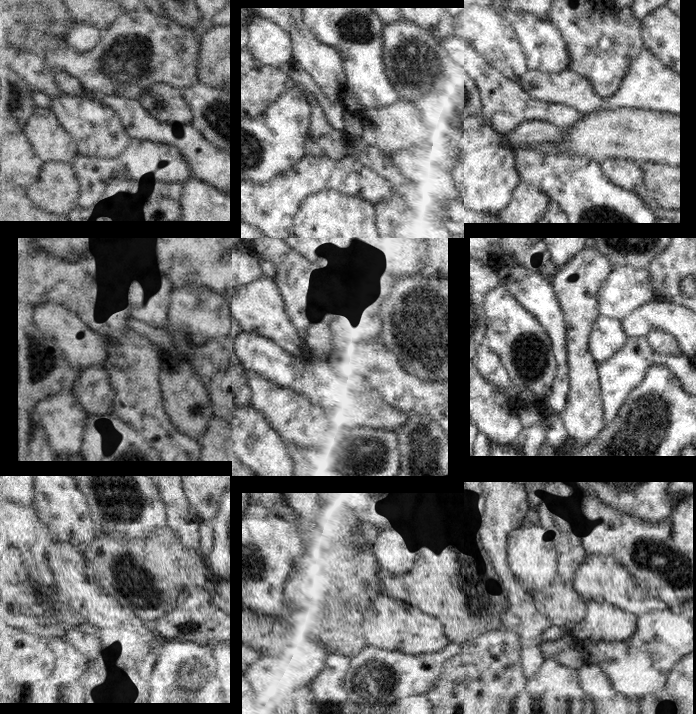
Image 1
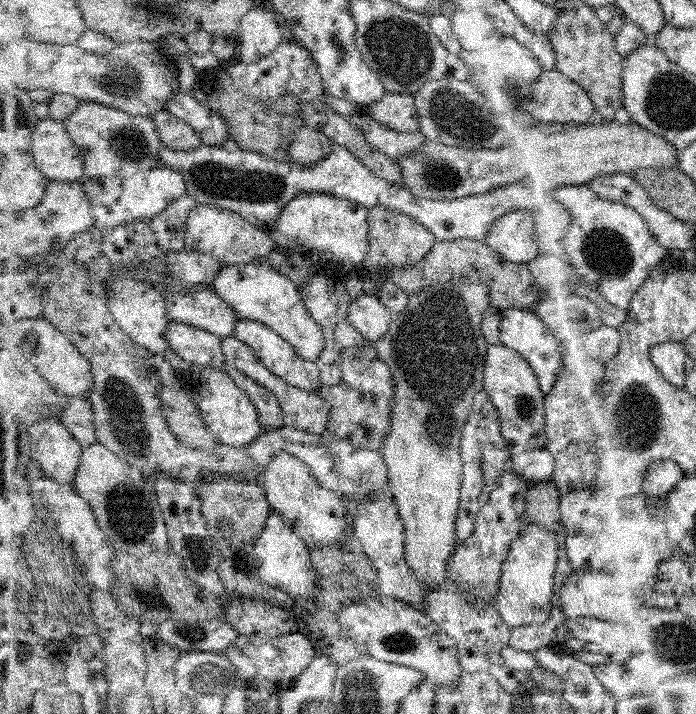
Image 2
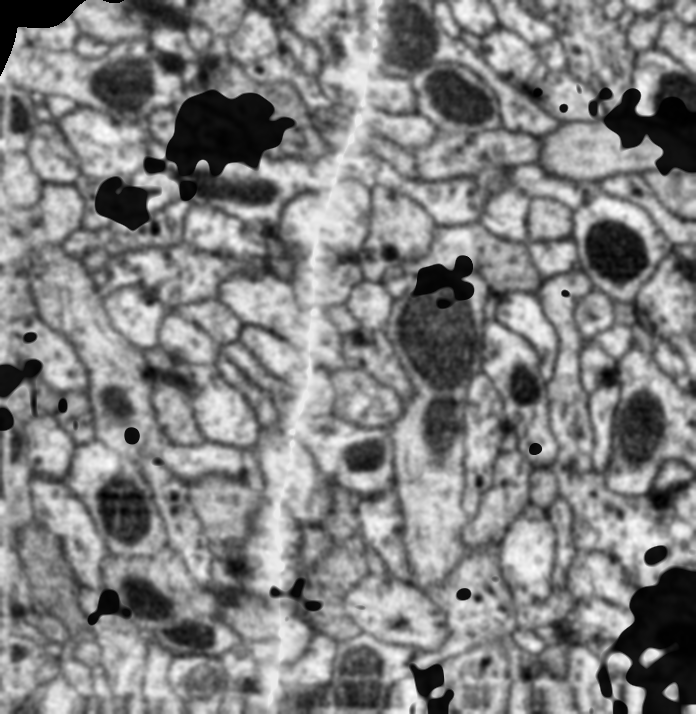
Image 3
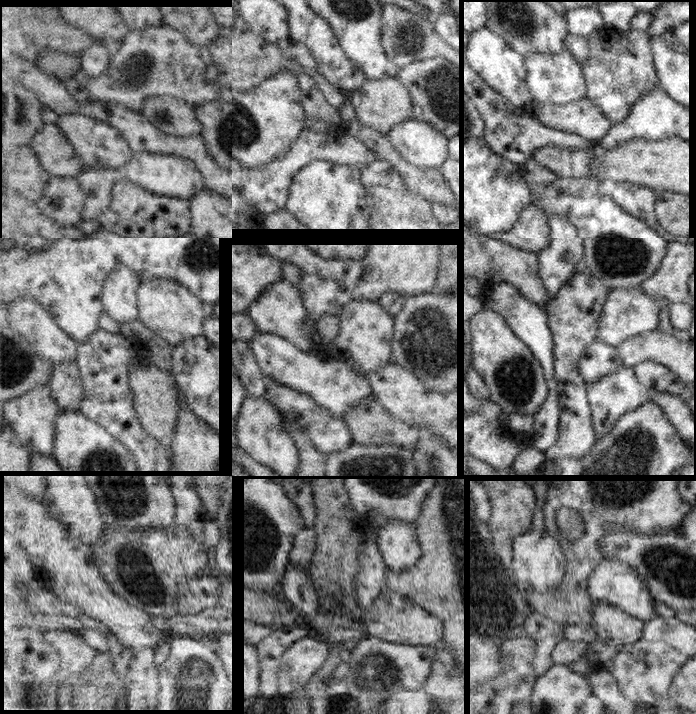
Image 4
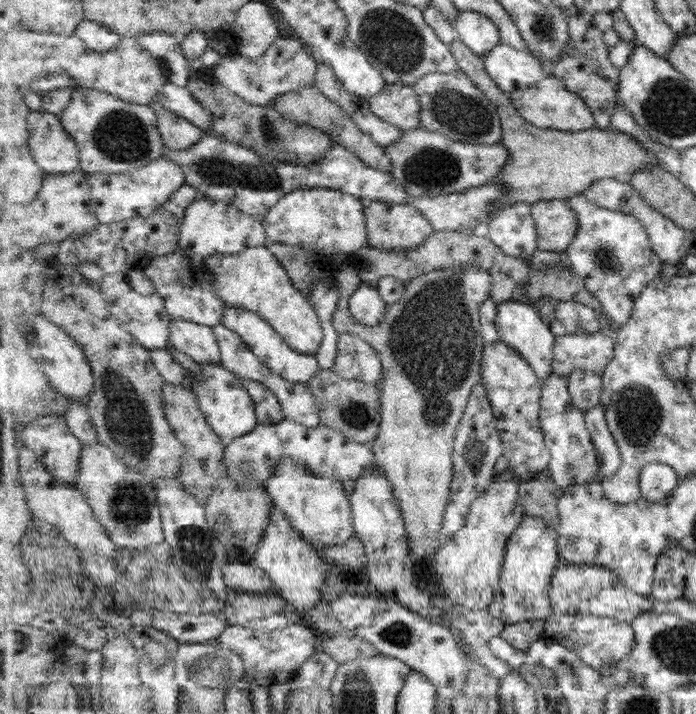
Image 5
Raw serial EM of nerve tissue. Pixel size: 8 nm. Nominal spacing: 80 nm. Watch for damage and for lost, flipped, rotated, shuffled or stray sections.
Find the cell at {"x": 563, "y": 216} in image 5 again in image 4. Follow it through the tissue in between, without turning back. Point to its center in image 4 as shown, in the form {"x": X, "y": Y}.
{"x": 530, "y": 235}

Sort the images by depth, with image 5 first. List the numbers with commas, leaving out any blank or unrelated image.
5, 2, 3, 1, 4

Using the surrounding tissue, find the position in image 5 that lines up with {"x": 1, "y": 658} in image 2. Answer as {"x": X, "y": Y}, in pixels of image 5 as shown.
{"x": 0, "y": 651}

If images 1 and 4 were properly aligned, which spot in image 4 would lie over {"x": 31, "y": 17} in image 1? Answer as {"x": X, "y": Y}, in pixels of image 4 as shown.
{"x": 38, "y": 32}

